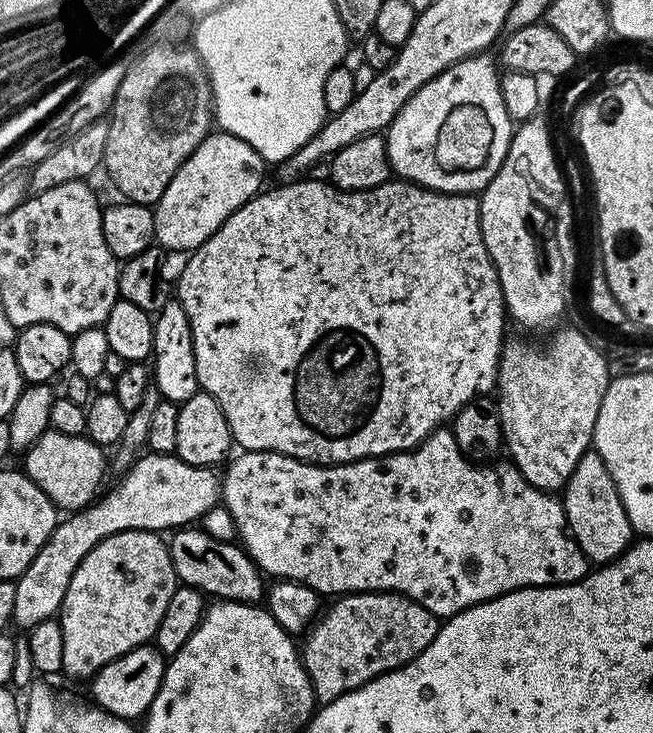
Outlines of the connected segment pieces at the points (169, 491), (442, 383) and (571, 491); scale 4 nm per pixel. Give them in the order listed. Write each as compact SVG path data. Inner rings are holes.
M144 454L139 460L140 457L123 473L124 481L113 492L106 493L104 497L101 495L87 508L65 515L68 517L57 523L30 566L16 577L12 619L17 625L35 626L51 621L63 609L76 571L87 561L90 550L106 538L134 530L158 533L163 533L164 528L180 530L193 525L211 508L217 507L222 496L222 480L217 473L215 476L212 468L190 466L175 454Z
M306 178L294 184L280 184L267 192L261 191L254 199L246 201L224 225L200 248L187 257L178 277L178 299L190 318L196 382L218 402L222 414L232 431L232 439L246 452L281 452L293 456L305 464L351 464L354 460L367 460L391 455L393 452L412 451L423 443L442 422L447 423L468 403L477 399L478 392L493 391L500 367L500 354L506 343L503 315L488 316L488 308L498 304L496 268L492 265L486 242L480 229L480 202L475 195L461 194L454 202L454 230L438 230L438 244L414 244L414 246L348 246L348 226L306 226ZM336 324L348 324L348 328L360 328L364 336L372 336L372 344L380 348L380 360L384 360L384 376L388 376L388 388L292 388L292 368L300 360L300 352L324 332L324 328L336 328ZM364 396L364 412L360 412L360 424L356 424L356 400Z
M595 450L585 452L578 466L574 466L567 484L562 489L562 503L569 533L575 540L576 547L593 565L611 564L633 543L634 533L626 518L626 510L622 506L610 470Z

